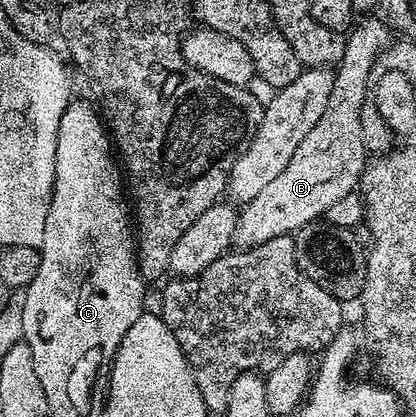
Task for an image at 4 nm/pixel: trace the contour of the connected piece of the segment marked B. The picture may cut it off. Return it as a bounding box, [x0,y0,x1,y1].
[233,16,389,249]

